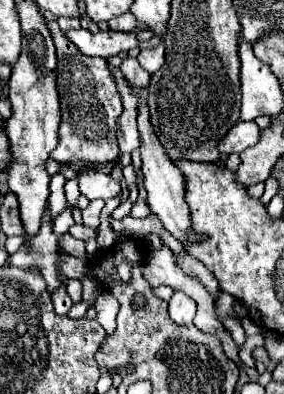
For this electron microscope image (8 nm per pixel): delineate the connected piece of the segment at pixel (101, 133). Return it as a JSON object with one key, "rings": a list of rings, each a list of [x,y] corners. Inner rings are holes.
{"rings":[[[47,22],[47,28],[53,36],[57,48],[57,90],[61,100],[61,126],[59,126],[59,144],[51,152],[51,158],[59,164],[73,162],[113,162],[119,156],[119,146],[115,140],[115,122],[123,112],[121,98],[109,70],[107,60],[103,58],[85,58],[69,38],[65,38],[63,30],[57,22]]]}

